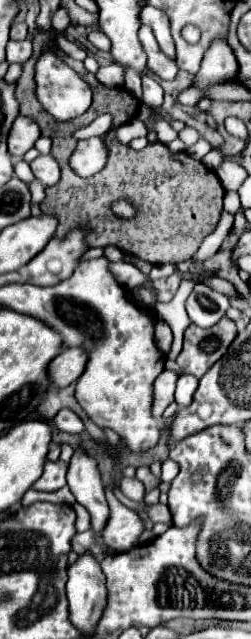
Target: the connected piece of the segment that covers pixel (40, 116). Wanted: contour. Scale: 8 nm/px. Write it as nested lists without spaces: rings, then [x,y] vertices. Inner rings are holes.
[[[48,34],[32,36],[32,56],[24,64],[22,76],[16,86],[16,98],[20,102],[20,114],[32,116],[42,128],[42,136],[48,136],[52,140],[50,154],[58,160],[60,170],[62,170],[60,182],[46,188],[46,198],[40,204],[42,212],[50,212],[60,220],[56,236],[64,236],[64,232],[68,232],[76,222],[86,222],[92,228],[88,236],[88,246],[120,248],[120,240],[122,240],[120,250],[134,258],[146,256],[148,246],[150,246],[150,264],[166,264],[166,262],[176,264],[176,262],[184,262],[192,258],[198,246],[202,244],[202,240],[214,232],[212,226],[216,226],[220,220],[222,196],[224,196],[224,188],[220,180],[216,180],[216,176],[212,178],[212,172],[206,172],[206,170],[198,172],[200,166],[196,166],[196,170],[186,172],[186,182],[182,182],[184,180],[182,164],[200,164],[200,162],[190,158],[186,152],[174,154],[164,144],[148,144],[144,152],[134,152],[128,144],[120,144],[114,132],[120,128],[120,124],[132,120],[138,100],[130,92],[126,92],[126,88],[108,88],[108,86],[98,84],[94,74],[86,72],[82,62],[72,60],[62,50],[56,50],[56,56],[62,58],[70,68],[74,68],[90,84],[94,100],[92,100],[92,106],[84,112],[84,116],[74,118],[74,122],[56,122],[56,118],[52,118],[40,106],[36,98],[36,82],[34,82],[34,66],[40,54],[46,50],[54,50],[54,48],[58,46],[52,42]],[[100,114],[112,114],[114,118],[112,128],[104,134],[104,140],[108,146],[108,162],[96,176],[82,178],[68,164],[70,154],[74,152],[78,144],[78,140],[74,138],[74,132],[82,126],[88,126]],[[116,200],[132,202],[136,206],[134,218],[118,218],[110,208],[112,202]],[[126,230],[132,230],[130,244],[126,242]],[[152,242],[154,242],[154,254],[152,254]]]

